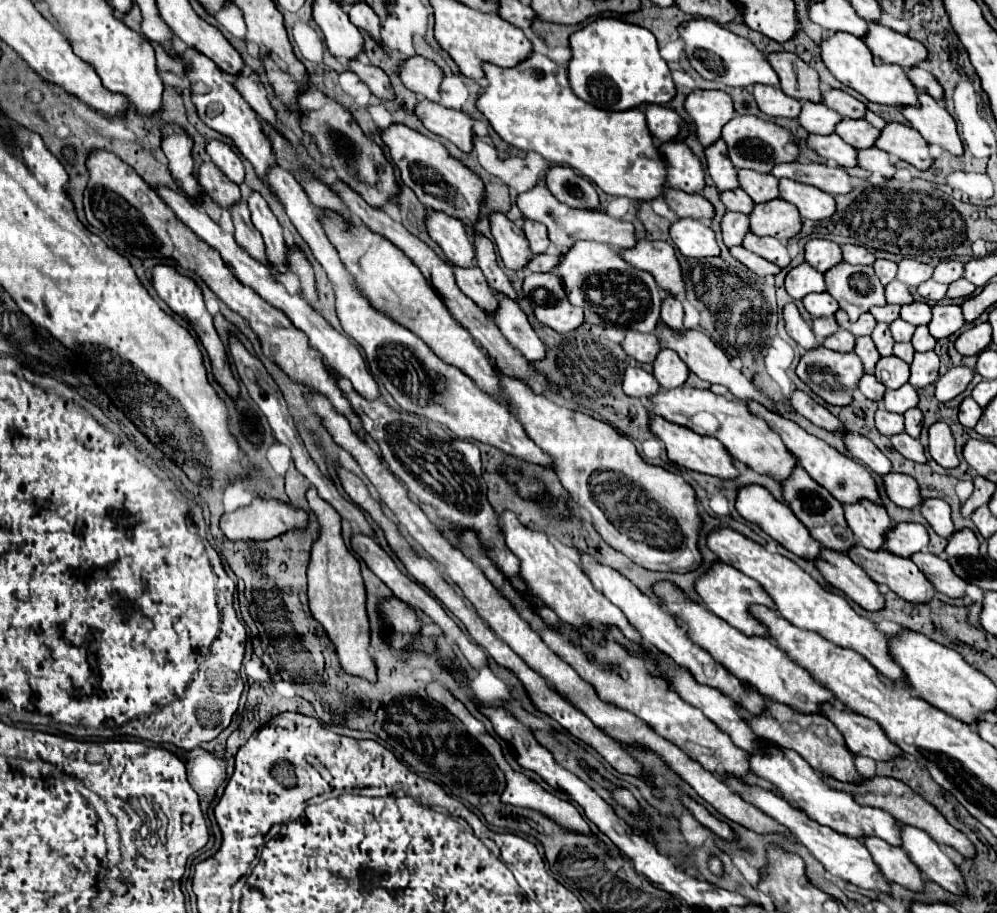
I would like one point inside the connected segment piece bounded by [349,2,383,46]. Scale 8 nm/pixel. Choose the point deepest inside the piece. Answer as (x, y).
(361, 15)

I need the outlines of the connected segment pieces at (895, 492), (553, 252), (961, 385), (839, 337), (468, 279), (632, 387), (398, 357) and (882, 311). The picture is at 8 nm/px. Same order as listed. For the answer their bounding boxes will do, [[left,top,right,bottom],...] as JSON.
[[883,474,921,510],[529,244,560,272],[935,366,973,402],[823,330,857,352],[453,266,499,316],[623,366,659,398],[269,166,553,468],[871,304,901,324]]

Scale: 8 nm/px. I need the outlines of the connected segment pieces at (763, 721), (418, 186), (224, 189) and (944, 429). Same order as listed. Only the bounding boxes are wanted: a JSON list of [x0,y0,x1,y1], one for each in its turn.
[[749,700,865,784],[381,124,485,224],[197,162,241,210],[929,422,959,470]]

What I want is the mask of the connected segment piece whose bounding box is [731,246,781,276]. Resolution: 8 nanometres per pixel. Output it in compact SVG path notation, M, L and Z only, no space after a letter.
M743 246L731 248L731 254L733 254L741 264L745 264L749 270L753 270L757 276L769 276L769 274L779 274L779 272L781 272L781 268L779 268L777 264L767 262L765 258L757 256L757 254L749 252L749 250L745 250Z

